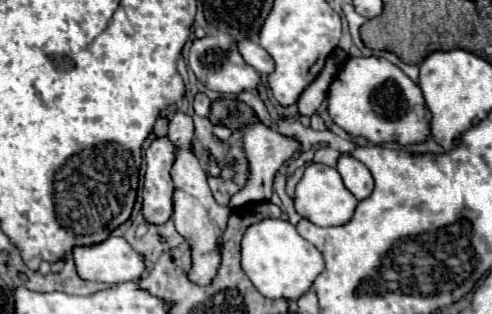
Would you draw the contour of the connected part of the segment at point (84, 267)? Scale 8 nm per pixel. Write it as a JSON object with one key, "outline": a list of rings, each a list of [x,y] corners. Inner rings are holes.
{"outline":[[[109,235],[105,241],[73,247],[77,275],[85,281],[99,281],[107,285],[137,281],[145,273],[143,259],[135,253],[123,237]]]}

